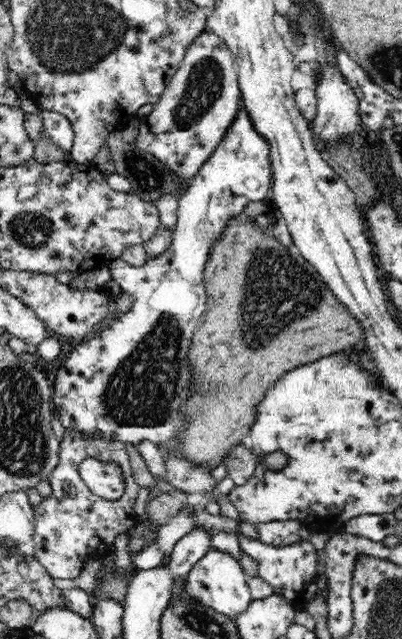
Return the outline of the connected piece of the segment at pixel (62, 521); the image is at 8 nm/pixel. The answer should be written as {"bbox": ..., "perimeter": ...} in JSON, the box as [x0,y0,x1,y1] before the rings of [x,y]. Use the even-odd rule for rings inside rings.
{"bbox":[33,429,139,579],"perimeter":[[[67,429],[60,443],[60,459],[48,479],[52,486],[52,495],[44,498],[33,507],[35,513],[35,557],[53,579],[76,579],[84,571],[90,560],[101,560],[113,546],[121,533],[134,533],[138,517],[134,513],[134,503],[139,492],[130,468],[126,445],[116,439],[84,433],[76,429]],[[88,457],[117,463],[125,477],[125,493],[110,501],[98,497],[89,491],[79,475],[78,465]]]}

